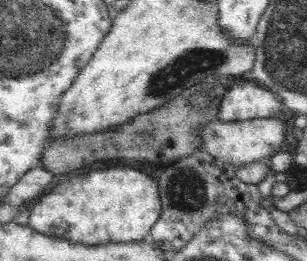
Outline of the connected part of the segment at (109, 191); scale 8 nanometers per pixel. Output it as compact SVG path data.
M109 168L109 170L93 172L83 178L73 178L59 186L56 184L53 191L43 196L31 212L29 224L35 230L41 230L43 234L49 234L49 236L69 238L71 242L83 242L83 244L145 240L164 214L160 184L157 184L149 174L135 170L135 168Z

